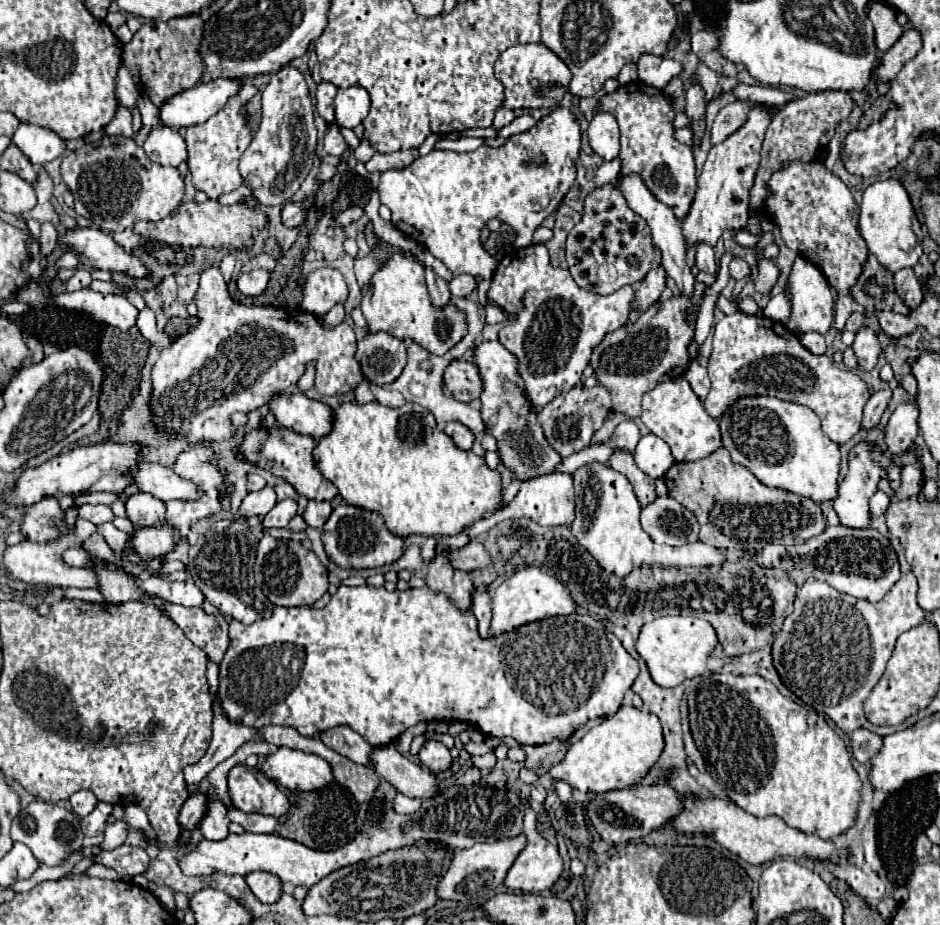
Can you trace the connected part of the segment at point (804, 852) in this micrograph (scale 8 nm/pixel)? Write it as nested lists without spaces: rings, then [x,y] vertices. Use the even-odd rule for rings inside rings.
[[[685,797],[685,809],[669,821],[679,833],[709,833],[721,847],[739,855],[751,865],[763,865],[777,857],[813,857],[813,859],[831,859],[835,851],[833,841],[823,841],[817,835],[805,835],[797,829],[785,825],[779,817],[753,817],[739,809],[733,803],[725,803],[721,797],[715,799],[693,799]]]

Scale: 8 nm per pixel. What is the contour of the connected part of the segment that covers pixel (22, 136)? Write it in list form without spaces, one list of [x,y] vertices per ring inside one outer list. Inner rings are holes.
[[[21,123],[13,135],[13,143],[29,157],[33,165],[53,161],[65,151],[65,141],[59,135],[33,123]]]

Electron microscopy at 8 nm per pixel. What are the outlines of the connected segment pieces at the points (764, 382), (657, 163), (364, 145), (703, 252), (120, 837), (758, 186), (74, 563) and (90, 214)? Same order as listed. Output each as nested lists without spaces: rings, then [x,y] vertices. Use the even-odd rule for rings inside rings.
[[[741,311],[725,315],[715,325],[713,353],[707,371],[711,391],[703,405],[711,417],[721,419],[725,409],[733,407],[733,401],[741,397],[769,395],[813,409],[823,423],[823,431],[839,445],[857,435],[863,407],[871,397],[859,375],[837,369],[827,355],[811,355],[799,343],[799,337],[789,333],[781,323],[761,315],[745,315]]]
[[[641,81],[629,83],[625,87],[619,87],[615,93],[609,93],[601,99],[601,111],[607,111],[617,117],[619,129],[621,129],[621,153],[623,159],[621,173],[639,173],[649,191],[663,201],[667,207],[673,209],[673,213],[683,219],[689,213],[691,201],[697,191],[697,179],[695,179],[695,163],[693,163],[693,151],[679,143],[673,137],[671,127],[671,113],[673,105],[663,95],[663,91],[649,87]]]
[[[361,139],[361,145],[355,149],[355,157],[357,157],[357,161],[367,163],[367,161],[373,157],[373,153],[375,153],[373,145],[371,145],[367,139]]]
[[[697,245],[697,261],[695,261],[695,265],[699,267],[699,271],[705,271],[705,273],[711,273],[711,275],[717,273],[717,263],[715,263],[711,245]]]
[[[119,819],[111,825],[107,825],[103,831],[103,843],[99,845],[101,851],[111,851],[111,849],[117,849],[119,845],[123,845],[127,839],[127,833],[129,833],[129,825],[125,819]]]
[[[821,91],[821,93],[809,93],[803,99],[789,101],[785,107],[781,107],[773,119],[771,125],[765,133],[763,147],[761,147],[761,163],[755,173],[755,183],[751,189],[751,211],[761,211],[769,191],[767,191],[767,181],[769,177],[781,167],[781,163],[799,159],[799,161],[813,161],[819,147],[825,147],[831,137],[835,134],[835,127],[839,121],[847,119],[853,109],[851,93],[843,91]]]
[[[75,547],[75,549],[67,549],[65,551],[65,563],[71,565],[71,567],[81,567],[85,565],[87,561],[87,553],[83,553],[81,547]]]
[[[103,135],[101,141],[85,143],[81,149],[67,153],[61,163],[61,175],[67,183],[69,191],[75,197],[75,211],[93,221],[101,231],[125,231],[131,229],[137,221],[161,221],[169,213],[177,211],[185,193],[185,181],[181,173],[173,167],[161,167],[147,159],[145,151],[135,145],[133,139],[125,137],[107,137]]]

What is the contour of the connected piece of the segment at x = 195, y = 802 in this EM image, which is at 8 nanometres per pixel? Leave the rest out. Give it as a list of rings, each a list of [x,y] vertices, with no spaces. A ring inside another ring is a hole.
[[[193,795],[185,801],[181,813],[179,813],[179,823],[187,829],[195,829],[205,813],[205,795]]]

